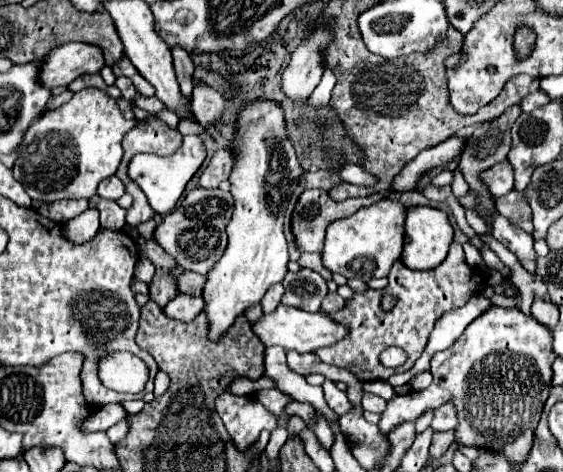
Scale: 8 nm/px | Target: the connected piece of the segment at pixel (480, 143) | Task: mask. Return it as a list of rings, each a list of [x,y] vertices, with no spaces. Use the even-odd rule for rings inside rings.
[[[512,105],[512,107],[506,109],[506,113],[502,113],[500,117],[482,123],[482,125],[468,137],[468,141],[466,141],[466,145],[464,145],[464,151],[462,151],[460,159],[458,159],[458,165],[460,165],[462,173],[464,173],[464,177],[466,177],[468,185],[470,185],[470,189],[478,191],[478,195],[482,197],[482,201],[484,201],[486,205],[488,205],[488,201],[492,201],[492,195],[490,195],[488,189],[480,183],[478,175],[508,157],[508,151],[510,151],[510,145],[512,145],[512,143],[510,143],[510,141],[512,141],[512,139],[510,139],[510,129],[512,129],[512,125],[514,125],[514,121],[518,119],[520,113],[522,113],[520,105]]]

